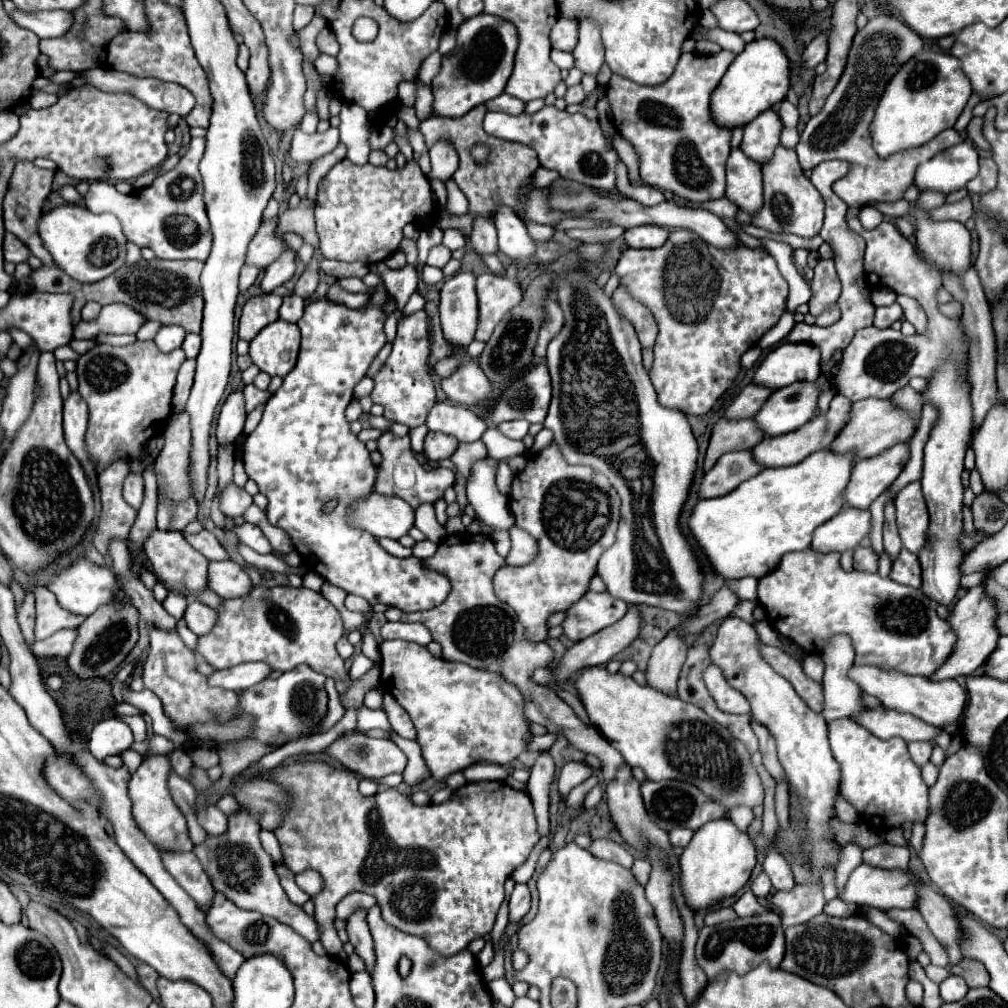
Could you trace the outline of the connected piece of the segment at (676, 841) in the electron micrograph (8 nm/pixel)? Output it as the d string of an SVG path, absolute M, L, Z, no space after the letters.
M674 827L674 829L668 833L670 845L672 845L672 847L686 847L686 845L690 843L692 835L694 835L694 833L688 831L686 827Z

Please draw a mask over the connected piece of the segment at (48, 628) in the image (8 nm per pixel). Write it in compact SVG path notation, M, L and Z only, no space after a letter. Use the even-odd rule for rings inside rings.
M34 587L34 595L36 595L36 627L34 627L36 639L46 639L58 629L78 627L86 619L84 615L76 615L62 609L46 587Z

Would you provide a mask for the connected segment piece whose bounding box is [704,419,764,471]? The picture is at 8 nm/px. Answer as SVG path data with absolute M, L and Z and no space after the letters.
M720 419L710 435L706 459L704 459L704 471L710 471L710 467L730 451L746 451L758 445L764 439L762 431L756 427L752 419L740 419L740 421L726 421Z

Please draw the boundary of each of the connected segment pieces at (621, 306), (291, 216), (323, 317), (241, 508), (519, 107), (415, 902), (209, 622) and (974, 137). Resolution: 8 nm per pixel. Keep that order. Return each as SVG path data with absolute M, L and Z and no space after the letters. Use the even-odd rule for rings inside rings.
M618 287L612 299L616 303L616 309L634 325L642 347L652 347L656 341L656 333L658 333L654 315L642 303L636 303L636 299L632 299L628 291L624 291L624 287Z
M302 199L300 207L294 211L288 211L280 217L280 222L275 231L276 237L284 239L286 232L296 232L304 238L304 241L316 248L319 243L316 229L314 229L314 209L308 207L308 201Z
M326 299L310 301L304 309L304 317L298 321L302 331L302 347L296 369L284 377L282 387L268 399L258 427L246 435L242 461L248 477L256 481L260 493L264 493L270 501L266 509L268 521L292 537L296 551L302 555L310 569L320 573L332 585L342 587L346 593L364 597L370 605L386 603L402 611L424 611L446 599L450 593L450 581L436 571L424 569L422 561L416 557L398 559L386 553L370 533L356 531L346 523L346 507L354 499L372 493L376 465L372 463L366 445L360 443L350 431L350 423L346 421L344 411L352 401L354 385L366 375L372 359L386 343L382 329L384 321L386 315L380 311L380 307L356 311ZM334 497L338 499L338 505L334 511L326 513L324 505Z
M228 483L220 493L220 511L228 517L240 517L250 505L252 497L246 493L246 489L236 487L234 483Z
M502 93L502 95L498 95L496 99L488 101L486 107L488 107L490 111L502 111L502 113L508 113L508 115L520 115L520 113L524 113L526 103L520 101L520 99L514 99L514 97L506 95L506 93Z
M326 763L288 765L284 769L274 769L270 779L288 787L292 795L292 805L274 833L282 845L284 865L292 873L314 869L322 875L324 887L312 899L315 904L314 919L318 923L320 943L326 947L330 957L342 961L346 959L346 953L336 935L334 907L344 895L354 891L374 895L382 909L382 917L392 927L422 937L440 957L450 957L468 947L472 939L490 933L504 901L504 881L526 861L540 839L530 797L524 791L502 785L504 781L466 783L456 789L448 801L418 807L396 789L364 797L358 791L358 775L332 769Z
M190 601L184 613L184 621L188 629L194 631L198 637L208 635L208 631L212 631L212 627L216 625L216 611L200 601Z
M972 117L970 123L968 123L968 127L966 127L966 133L968 133L968 139L970 139L976 147L986 149L986 151L990 149L988 141L986 141L984 135L982 135L982 117Z

